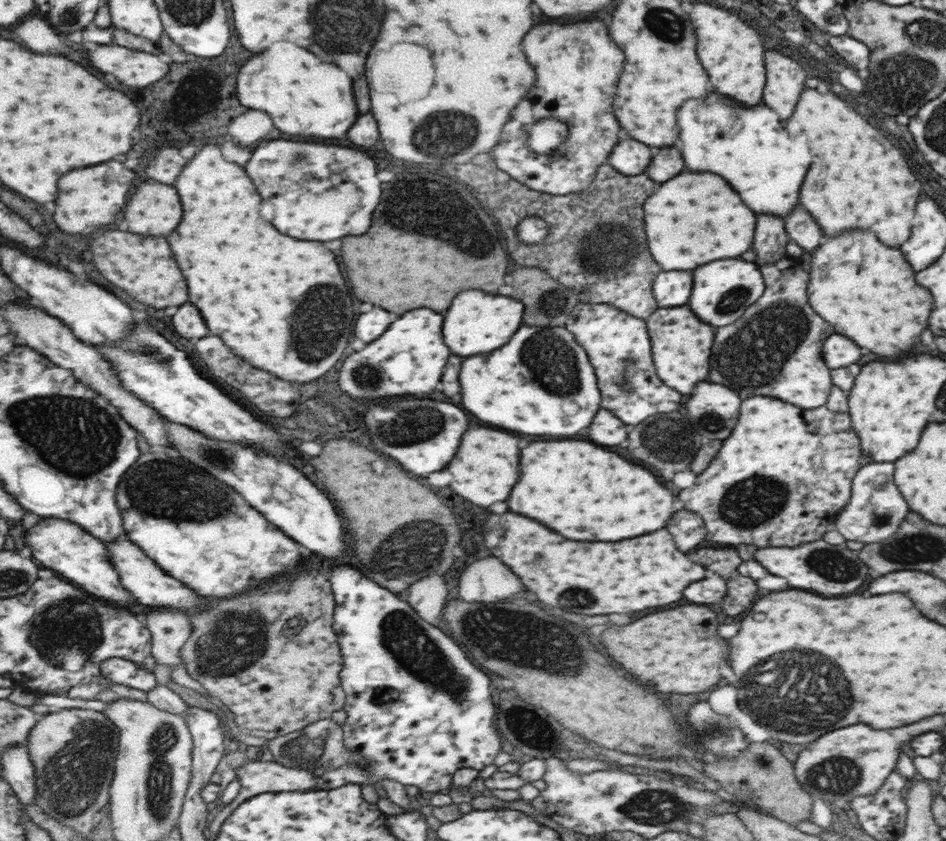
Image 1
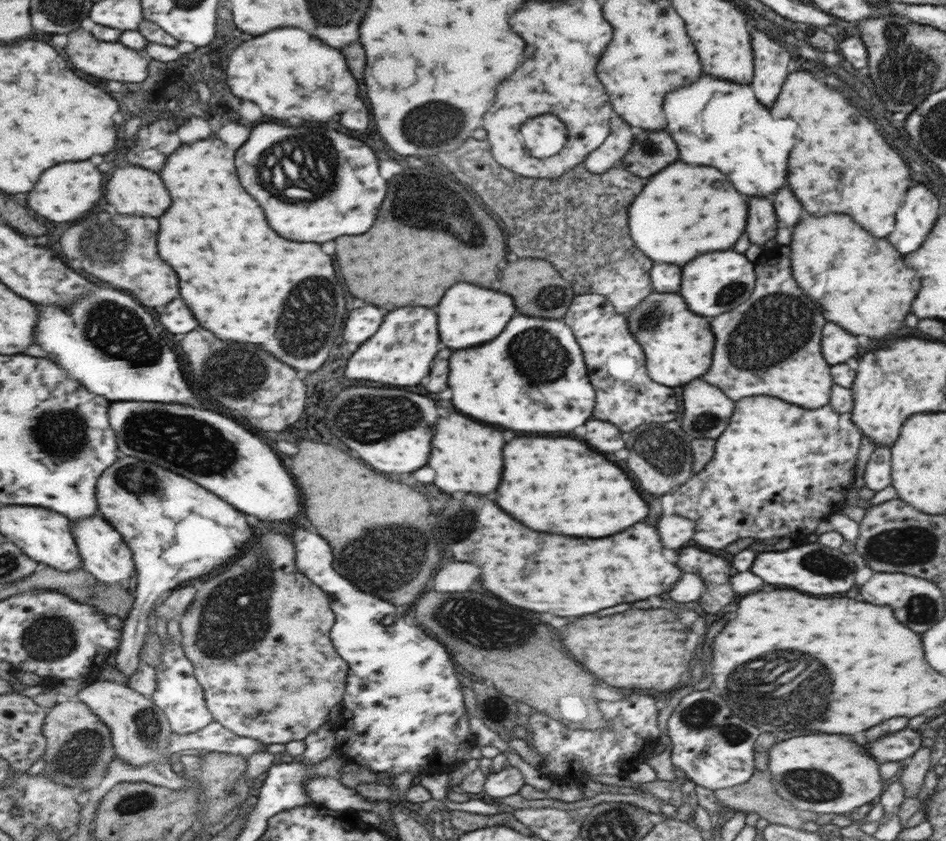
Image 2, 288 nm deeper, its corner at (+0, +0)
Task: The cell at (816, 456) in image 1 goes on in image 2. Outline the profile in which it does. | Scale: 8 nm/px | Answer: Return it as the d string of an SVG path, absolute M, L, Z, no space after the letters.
M769 396L737 400L735 410L731 414L731 420L729 420L725 432L715 440L713 458L705 464L705 468L701 472L693 474L685 484L681 484L673 492L673 500L675 500L673 512L679 514L679 516L685 516L685 520L693 522L693 526L695 526L693 542L703 546L703 548L709 548L709 550L725 550L727 544L731 544L735 540L741 540L741 538L759 538L759 540L777 538L777 532L793 538L791 534L795 530L797 530L797 534L801 534L801 542L811 540L815 536L815 528L821 522L825 522L829 516L841 512L841 504L845 502L847 492L855 488L853 478L851 478L851 468L853 468L853 462L855 462L855 456L857 456L857 448L861 446L861 438L863 438L863 434L859 434L859 428L851 422L851 414L835 414L833 408L829 408L829 406L823 406L823 408L817 408L817 410L805 410L805 408L799 408L799 406L787 404L787 402L779 400L779 398L769 398Z

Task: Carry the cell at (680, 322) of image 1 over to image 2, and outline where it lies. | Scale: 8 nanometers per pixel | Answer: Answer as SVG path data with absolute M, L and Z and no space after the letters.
M653 292L653 298L647 298L641 310L635 310L633 314L629 312L629 322L633 322L633 334L637 334L641 346L645 346L653 382L661 382L663 386L683 386L707 372L711 364L713 334L705 318L687 310L681 296Z

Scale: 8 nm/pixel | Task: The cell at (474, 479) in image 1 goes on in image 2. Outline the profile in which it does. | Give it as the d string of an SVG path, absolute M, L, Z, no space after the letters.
M449 414L441 418L441 430L437 430L437 442L433 442L433 462L429 468L435 472L433 484L443 492L473 492L487 494L493 492L501 478L501 448L505 440L499 430L481 426L465 416Z

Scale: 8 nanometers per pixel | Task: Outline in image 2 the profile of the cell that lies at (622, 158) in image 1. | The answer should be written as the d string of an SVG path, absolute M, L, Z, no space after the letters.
M613 118L613 134L609 134L609 138L585 158L585 162L583 162L585 172L603 174L603 172L619 166L621 158L629 152L629 148L633 146L633 140L635 140L635 136L629 132L629 128L631 126L627 122Z

